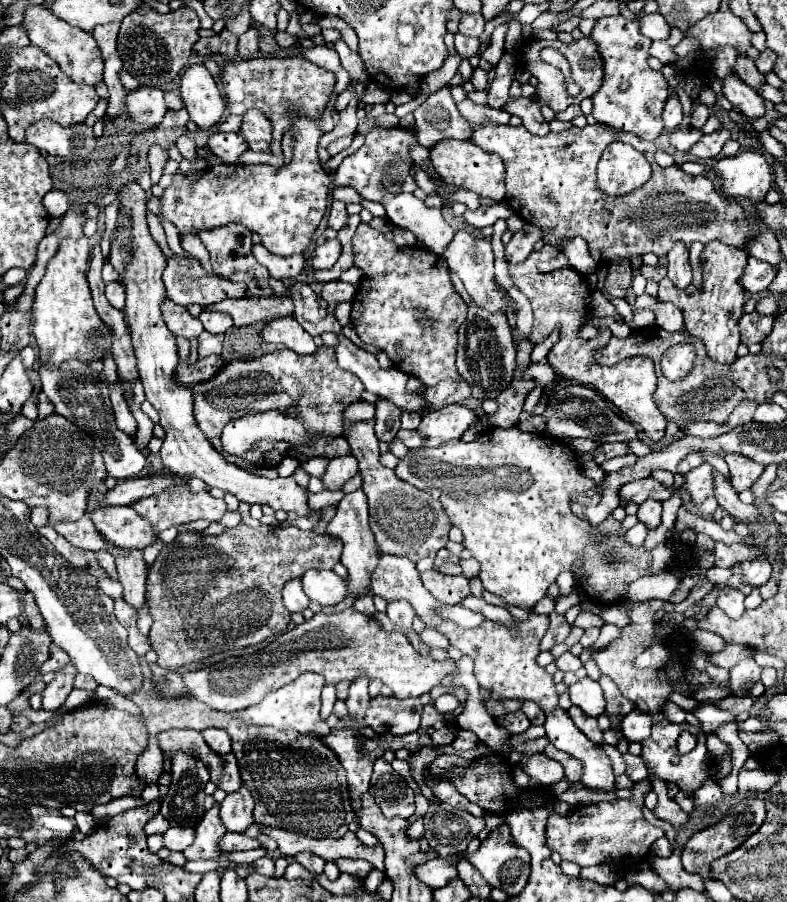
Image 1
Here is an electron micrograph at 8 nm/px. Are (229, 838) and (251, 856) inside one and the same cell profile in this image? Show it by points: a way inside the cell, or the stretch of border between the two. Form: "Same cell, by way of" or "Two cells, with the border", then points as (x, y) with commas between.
Two cells, with the border (229, 854), (232, 854), (233, 851), (248, 851), (261, 847)

